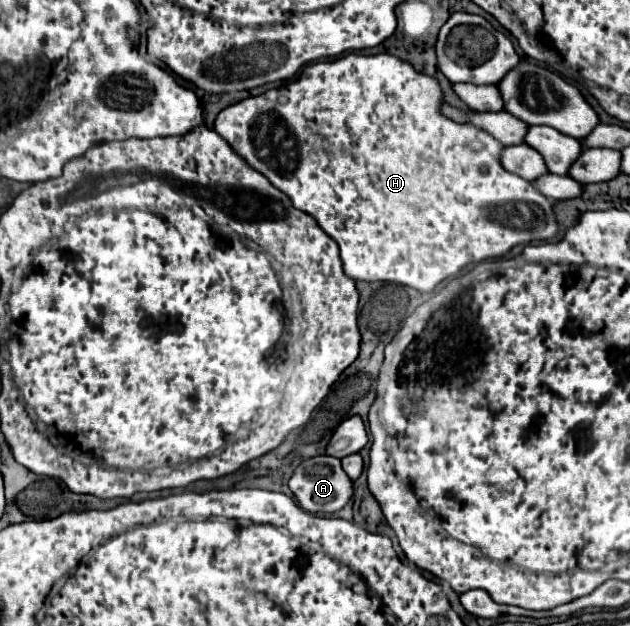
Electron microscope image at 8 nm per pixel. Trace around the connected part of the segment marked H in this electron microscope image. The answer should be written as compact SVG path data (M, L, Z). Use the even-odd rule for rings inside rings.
M349 53L349 55L345 55L341 59L335 59L335 61L321 61L321 63L313 63L313 65L303 67L301 75L295 81L281 87L281 89L271 89L271 91L265 91L263 95L249 97L249 99L243 99L243 101L235 103L235 105L225 107L215 119L215 131L251 167L255 167L259 173L263 173L277 189L287 193L297 209L313 215L317 225L331 239L337 241L339 255L341 255L343 269L345 269L347 277L351 277L355 281L387 281L387 283L407 285L407 287L413 287L417 291L429 293L441 281L445 281L447 277L457 275L461 269L465 269L471 263L479 263L479 261L489 259L489 257L501 257L503 253L507 253L511 247L515 247L519 243L547 241L547 239L555 237L555 233L557 233L557 223L555 223L555 217L553 217L551 201L547 197L543 197L541 193L537 193L529 181L521 179L515 173L507 175L507 171L501 167L501 163L499 163L499 155L501 155L501 149L503 149L501 143L495 141L489 133L485 133L485 131L481 131L473 125L459 125L459 123L453 123L451 119L443 117L439 113L441 103L443 103L441 101L441 87L439 87L437 79L429 77L429 75L423 75L423 73L417 73L413 69L413 65L393 57L389 53L367 55L367 57L357 55L357 53ZM445 225L449 225L451 231L455 231L459 235L443 235L445 233L443 229L447 229Z

